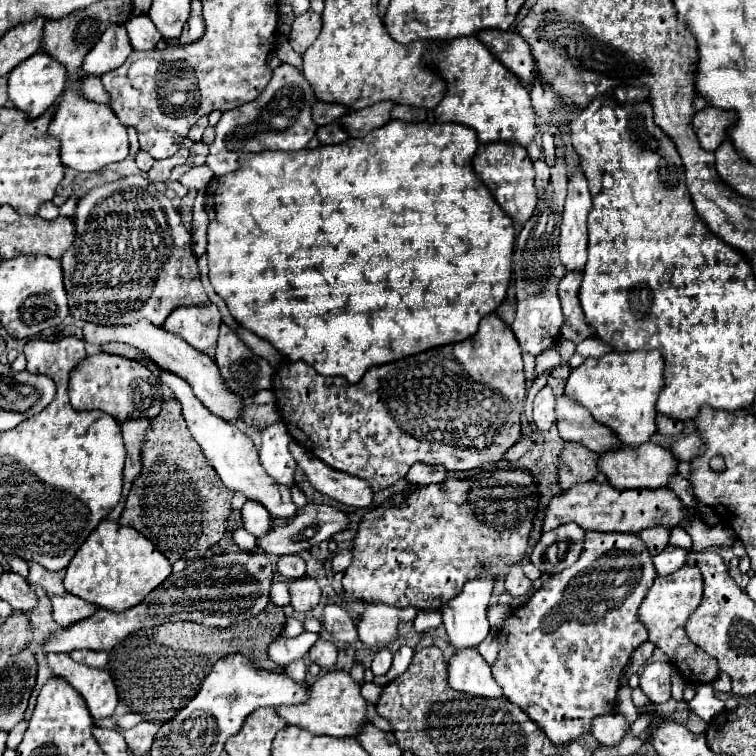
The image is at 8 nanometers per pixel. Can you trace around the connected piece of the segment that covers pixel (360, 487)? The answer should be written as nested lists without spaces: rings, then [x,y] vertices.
[[[296,440],[290,442],[290,454],[302,466],[304,474],[310,478],[312,486],[318,488],[322,494],[334,498],[336,502],[342,502],[346,506],[354,508],[372,508],[374,504],[374,492],[362,478],[332,470],[324,462],[316,460],[304,446]]]

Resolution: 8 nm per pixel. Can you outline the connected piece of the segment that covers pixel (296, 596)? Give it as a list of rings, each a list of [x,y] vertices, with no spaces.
[[[298,578],[288,582],[288,592],[290,592],[290,604],[296,612],[310,612],[312,608],[318,606],[320,602],[320,588],[314,578]]]

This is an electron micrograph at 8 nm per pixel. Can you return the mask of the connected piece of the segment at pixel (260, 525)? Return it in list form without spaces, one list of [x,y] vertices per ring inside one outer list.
[[[246,500],[246,504],[242,506],[240,512],[242,512],[242,524],[250,534],[254,534],[254,536],[268,534],[268,530],[270,530],[270,514],[260,502]]]

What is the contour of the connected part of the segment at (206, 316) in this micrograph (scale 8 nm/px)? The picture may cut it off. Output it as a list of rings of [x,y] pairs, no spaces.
[[[206,302],[174,308],[162,328],[172,334],[180,334],[180,338],[196,350],[204,350],[216,342],[220,324],[222,320],[218,306],[214,302]]]

